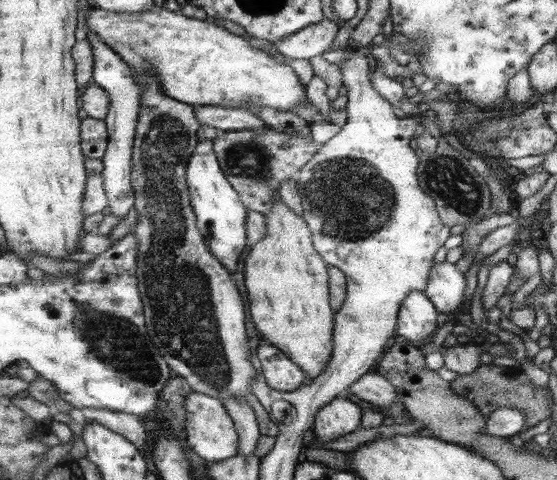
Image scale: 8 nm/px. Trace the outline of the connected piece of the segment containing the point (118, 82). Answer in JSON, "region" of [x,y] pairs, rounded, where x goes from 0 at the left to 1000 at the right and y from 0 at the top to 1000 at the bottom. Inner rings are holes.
{"region":[[[158,63],[154,83],[160,96],[167,100],[167,169],[165,175],[187,183],[199,202],[199,229],[187,250],[194,273],[194,300],[190,321],[183,327],[187,354],[183,356],[185,390],[194,410],[192,438],[203,448],[210,448],[217,458],[224,454],[232,435],[241,431],[242,392],[235,385],[237,358],[237,319],[242,294],[242,275],[246,267],[246,246],[253,229],[255,198],[250,198],[246,169],[239,160],[237,140],[203,106],[196,92],[185,90],[185,83],[167,65]]]}

